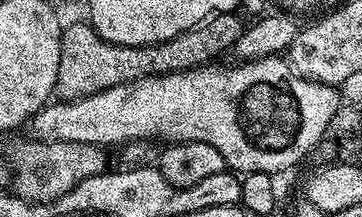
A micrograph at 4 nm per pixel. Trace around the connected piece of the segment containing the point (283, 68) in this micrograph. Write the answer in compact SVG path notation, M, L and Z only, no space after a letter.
M282 55L262 56L256 60L244 60L227 64L222 68L222 63L208 62L197 68L187 68L184 72L166 72L164 76L143 76L140 80L132 80L130 84L118 84L109 90L101 90L92 96L86 96L80 100L68 100L66 102L48 102L43 105L43 109L29 121L30 135L34 139L41 141L48 140L69 140L73 142L85 142L86 144L107 144L126 145L128 142L148 142L160 136L163 142L178 142L181 140L192 140L193 142L209 142L216 150L221 150L221 158L225 158L228 169L236 174L246 174L251 172L269 172L279 174L286 168L291 168L294 164L299 164L319 142L324 139L326 127L330 125L330 120L335 116L341 103L341 96L332 85L322 84L316 80L306 80L303 76L296 76L289 67L288 61Z

